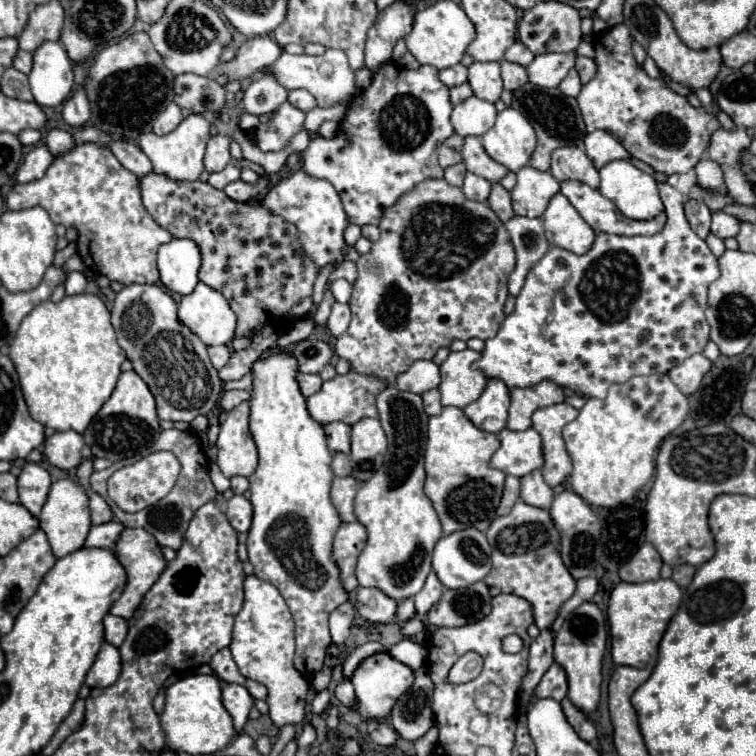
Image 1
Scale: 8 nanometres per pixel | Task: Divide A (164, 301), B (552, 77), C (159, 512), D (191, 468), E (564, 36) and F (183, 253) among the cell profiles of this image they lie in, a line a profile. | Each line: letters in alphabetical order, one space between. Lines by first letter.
A
B
C D
E
F

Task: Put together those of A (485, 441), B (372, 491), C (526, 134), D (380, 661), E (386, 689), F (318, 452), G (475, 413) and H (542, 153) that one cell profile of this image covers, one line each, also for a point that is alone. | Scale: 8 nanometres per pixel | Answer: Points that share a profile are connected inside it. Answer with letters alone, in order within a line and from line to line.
A
B
C
D E
F
G
H

